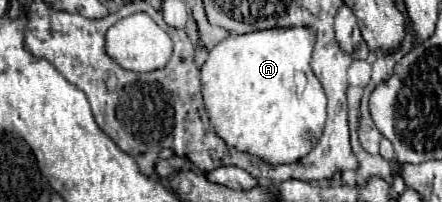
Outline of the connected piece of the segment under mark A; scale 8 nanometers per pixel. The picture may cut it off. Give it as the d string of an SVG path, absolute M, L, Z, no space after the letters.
M293 26L231 34L209 52L209 58L201 68L201 92L211 126L227 146L259 156L269 164L289 164L309 154L309 150L319 142L327 116L327 98L311 68L313 48L315 32L307 26Z

